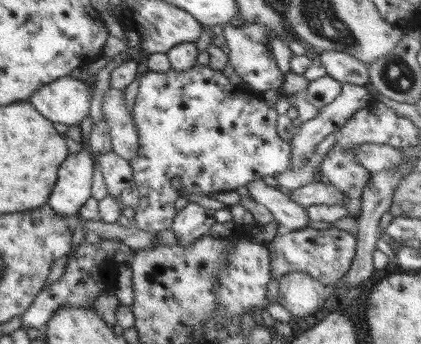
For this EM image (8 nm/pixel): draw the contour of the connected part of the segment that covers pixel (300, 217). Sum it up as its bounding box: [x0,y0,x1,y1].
[247,178,310,230]

